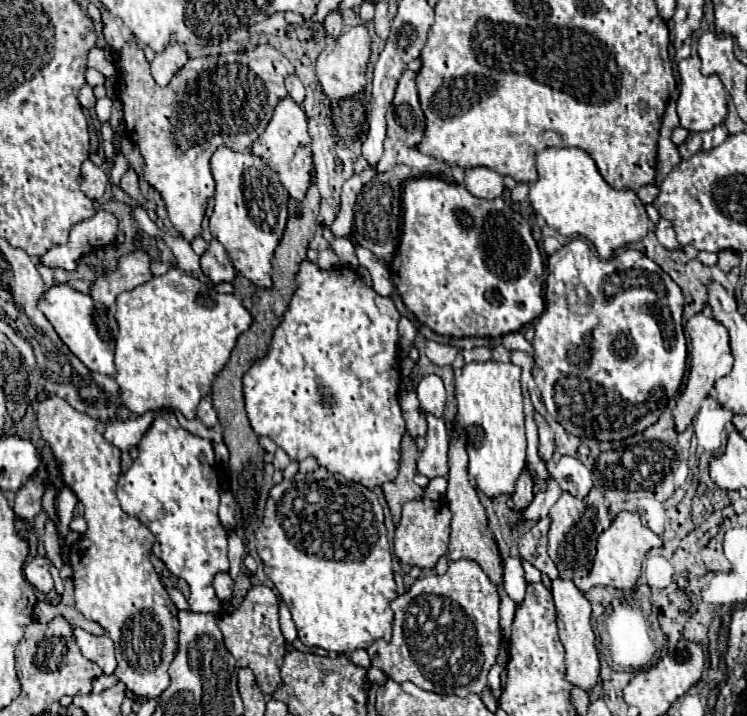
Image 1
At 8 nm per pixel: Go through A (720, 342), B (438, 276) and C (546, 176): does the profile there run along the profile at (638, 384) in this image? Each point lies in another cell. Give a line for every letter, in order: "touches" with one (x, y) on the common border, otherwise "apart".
A: touches (687, 338)
B: touches (543, 296)
C: touches (612, 255)

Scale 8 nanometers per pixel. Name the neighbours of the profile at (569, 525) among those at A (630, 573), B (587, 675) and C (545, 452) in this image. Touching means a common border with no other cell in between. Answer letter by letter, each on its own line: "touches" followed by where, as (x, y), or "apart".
A: touches (596, 547)
B: touches (567, 579)
C: apart

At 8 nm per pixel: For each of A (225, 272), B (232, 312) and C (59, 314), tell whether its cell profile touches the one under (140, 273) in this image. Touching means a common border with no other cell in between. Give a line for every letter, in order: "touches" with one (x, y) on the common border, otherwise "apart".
A: apart
B: touches (131, 289)
C: touches (99, 302)

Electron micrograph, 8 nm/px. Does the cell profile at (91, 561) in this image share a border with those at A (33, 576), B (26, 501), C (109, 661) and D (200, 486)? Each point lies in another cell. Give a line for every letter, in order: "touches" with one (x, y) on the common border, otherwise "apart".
A: apart
B: apart
C: touches (114, 651)
D: touches (132, 515)

